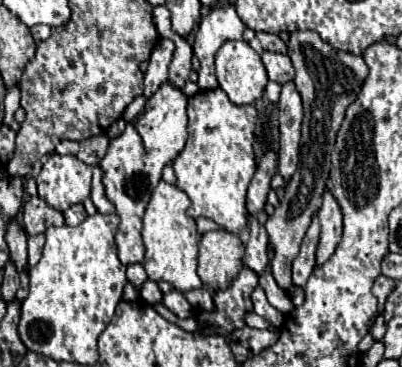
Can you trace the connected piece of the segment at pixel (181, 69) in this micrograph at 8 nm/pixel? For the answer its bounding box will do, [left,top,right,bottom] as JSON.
[169,33,193,89]

